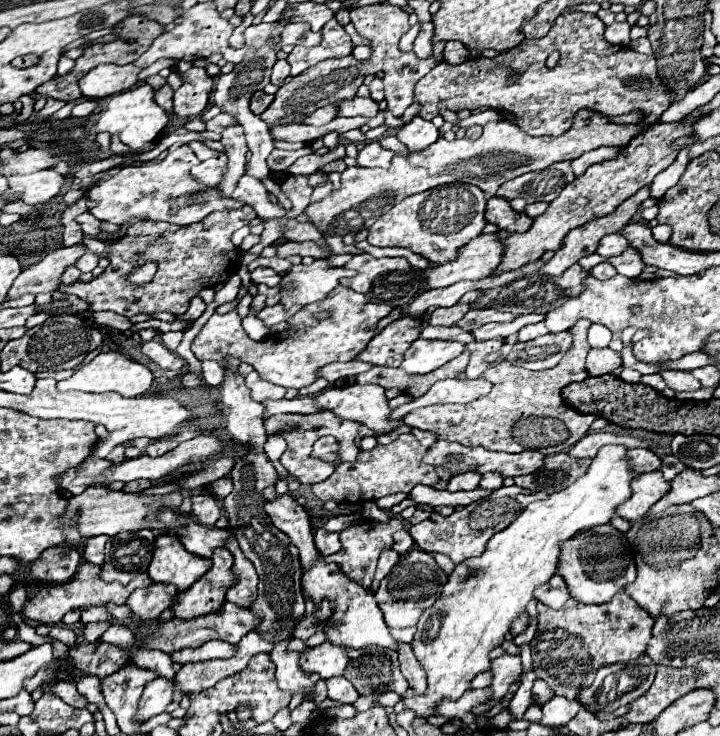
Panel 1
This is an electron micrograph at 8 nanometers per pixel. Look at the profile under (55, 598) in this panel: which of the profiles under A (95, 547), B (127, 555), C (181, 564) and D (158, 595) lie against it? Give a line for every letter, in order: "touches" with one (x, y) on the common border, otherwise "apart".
A: touches (91, 562)
B: touches (116, 581)
C: touches (149, 577)
D: touches (136, 590)

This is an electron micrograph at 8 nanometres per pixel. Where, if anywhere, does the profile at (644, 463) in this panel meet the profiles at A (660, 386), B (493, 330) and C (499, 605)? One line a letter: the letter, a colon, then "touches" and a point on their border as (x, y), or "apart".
A: apart
B: apart
C: touches (628, 463)

